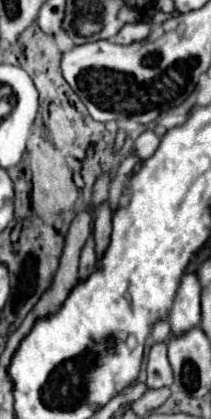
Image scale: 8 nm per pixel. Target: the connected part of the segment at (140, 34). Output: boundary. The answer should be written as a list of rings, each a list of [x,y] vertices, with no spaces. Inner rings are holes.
[[[145,22],[127,24],[127,26],[123,26],[121,32],[115,36],[115,42],[121,44],[121,46],[127,46],[127,44],[133,44],[133,42],[145,40],[145,38],[149,36],[149,30],[151,30],[151,26],[145,24]]]

